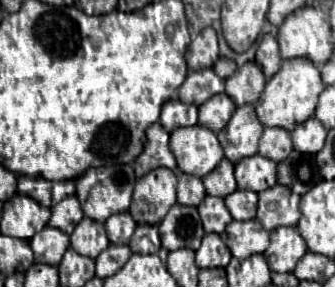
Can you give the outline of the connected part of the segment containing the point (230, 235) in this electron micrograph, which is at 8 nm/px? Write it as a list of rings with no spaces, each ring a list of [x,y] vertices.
[[[257,219],[231,221],[221,239],[225,239],[225,245],[229,247],[233,257],[247,259],[249,255],[263,253],[267,249],[269,231],[265,231]]]

